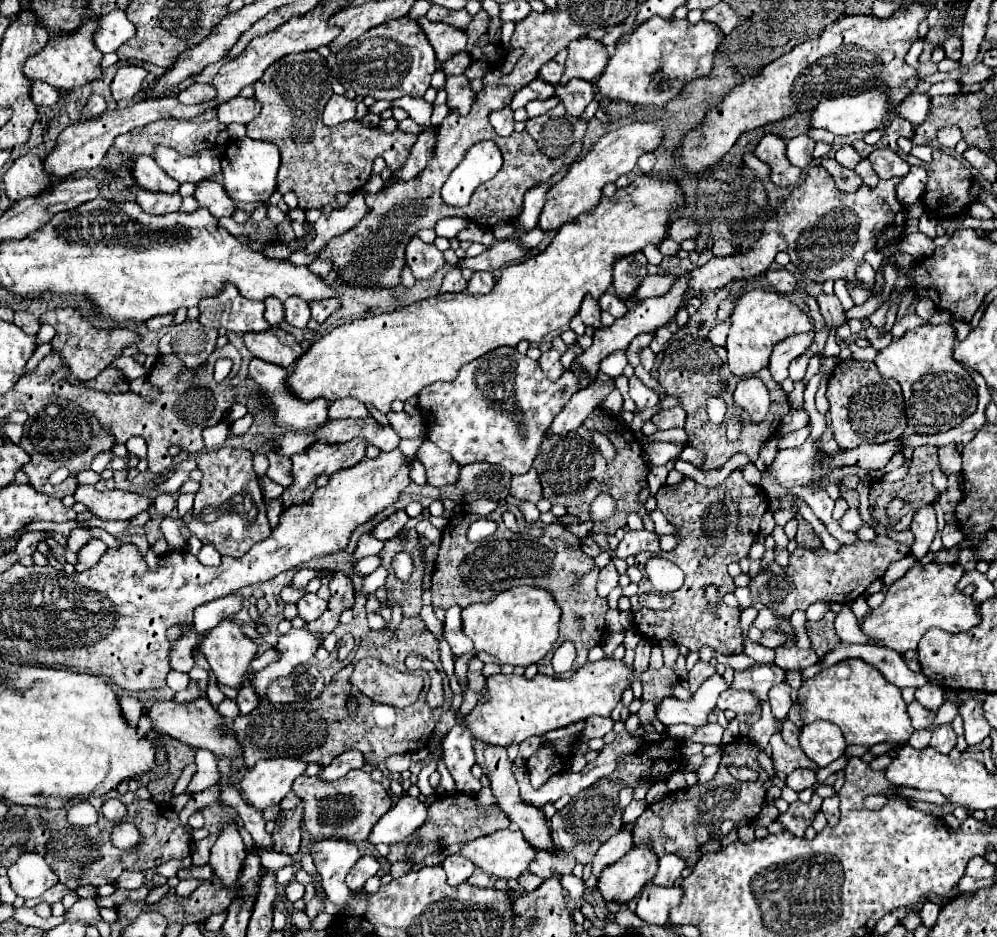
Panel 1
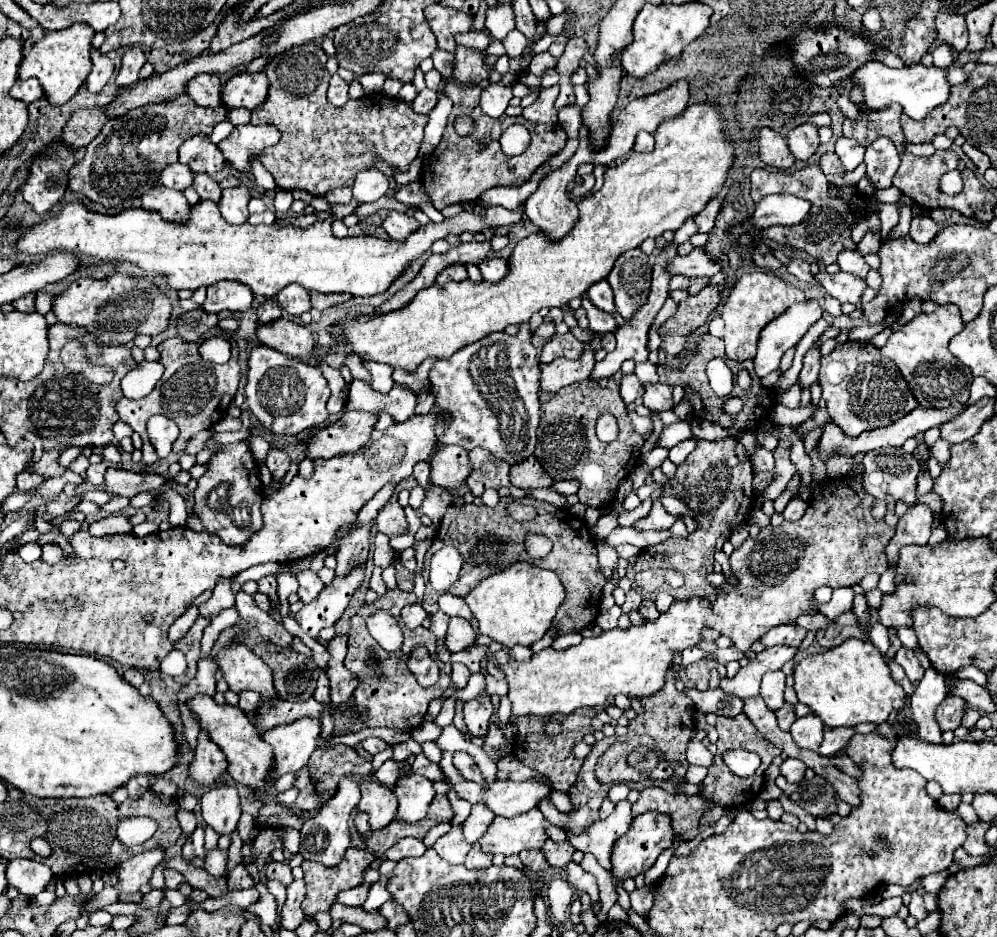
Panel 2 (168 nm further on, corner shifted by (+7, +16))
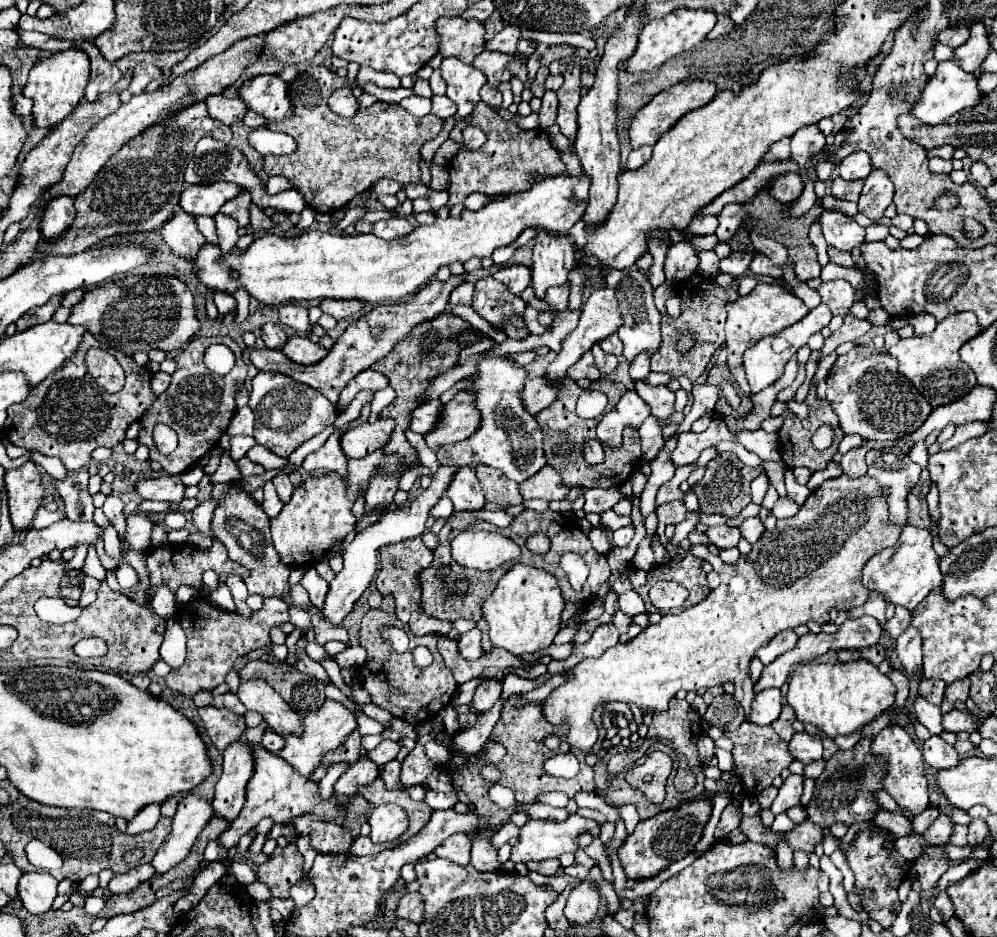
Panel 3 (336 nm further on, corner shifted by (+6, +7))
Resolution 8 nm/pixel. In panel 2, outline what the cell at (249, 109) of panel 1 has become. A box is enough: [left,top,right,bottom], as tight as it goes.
[222,72,268,110]

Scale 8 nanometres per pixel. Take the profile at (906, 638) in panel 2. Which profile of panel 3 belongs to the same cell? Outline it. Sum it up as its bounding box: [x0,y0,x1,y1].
[883,606,911,638]

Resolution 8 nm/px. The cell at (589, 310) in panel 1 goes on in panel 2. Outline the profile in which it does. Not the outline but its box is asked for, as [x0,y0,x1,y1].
[582,298,618,334]

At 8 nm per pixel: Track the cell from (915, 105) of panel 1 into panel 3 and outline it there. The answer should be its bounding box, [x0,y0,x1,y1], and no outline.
[911,61,981,125]

